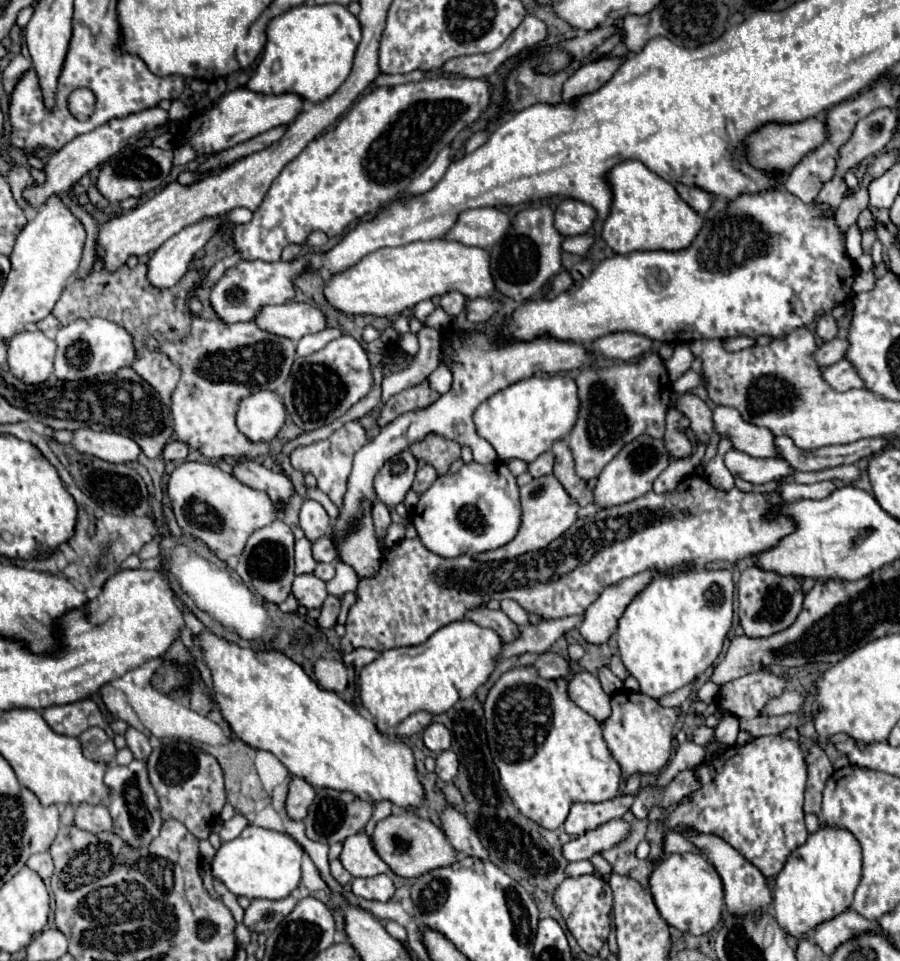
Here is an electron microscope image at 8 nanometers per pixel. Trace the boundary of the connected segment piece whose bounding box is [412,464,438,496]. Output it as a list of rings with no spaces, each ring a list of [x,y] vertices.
[[[422,466],[418,472],[416,472],[416,478],[414,478],[414,484],[412,484],[412,490],[420,496],[420,494],[424,494],[430,486],[432,486],[432,482],[438,478],[438,474],[436,474],[436,470],[432,468],[432,466]]]

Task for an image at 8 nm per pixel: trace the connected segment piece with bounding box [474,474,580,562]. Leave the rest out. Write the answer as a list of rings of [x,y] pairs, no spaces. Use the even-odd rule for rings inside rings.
[[[554,474],[542,476],[532,480],[526,486],[520,486],[520,504],[522,504],[522,524],[512,542],[508,542],[504,548],[476,554],[474,560],[478,562],[492,562],[492,560],[510,560],[516,556],[522,556],[526,552],[536,552],[540,548],[546,548],[552,540],[560,538],[576,520],[580,506],[572,496],[562,488],[562,484],[556,480]]]

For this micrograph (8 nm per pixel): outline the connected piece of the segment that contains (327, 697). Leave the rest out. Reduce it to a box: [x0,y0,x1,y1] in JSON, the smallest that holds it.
[196,632,426,810]

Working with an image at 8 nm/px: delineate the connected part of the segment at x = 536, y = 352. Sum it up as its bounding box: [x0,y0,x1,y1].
[332,330,590,578]

